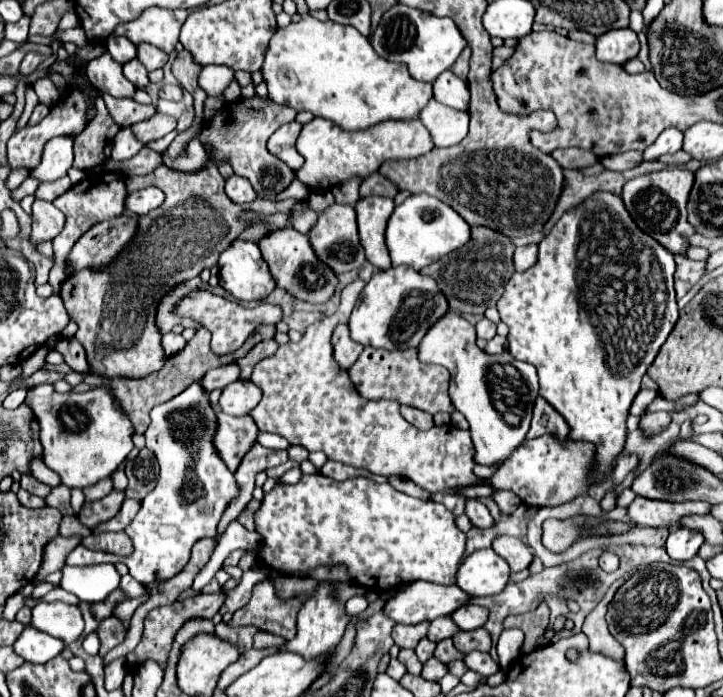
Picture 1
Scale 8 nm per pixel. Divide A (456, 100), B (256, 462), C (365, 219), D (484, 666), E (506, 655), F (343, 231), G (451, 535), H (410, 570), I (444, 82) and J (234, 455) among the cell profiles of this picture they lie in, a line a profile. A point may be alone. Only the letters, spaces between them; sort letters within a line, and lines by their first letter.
A I
B
C
D
E
F
G H
J

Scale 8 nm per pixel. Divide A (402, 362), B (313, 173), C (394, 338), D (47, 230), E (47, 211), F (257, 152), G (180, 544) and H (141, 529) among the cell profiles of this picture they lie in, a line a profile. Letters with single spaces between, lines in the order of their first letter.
A
B
C
D E
F
G H

